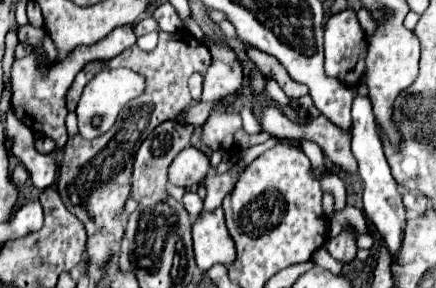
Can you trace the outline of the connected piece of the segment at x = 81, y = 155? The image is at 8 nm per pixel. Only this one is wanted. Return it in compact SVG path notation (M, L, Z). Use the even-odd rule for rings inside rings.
M160 32L160 40L158 40L158 46L150 52L146 50L140 50L140 48L128 48L124 50L122 54L118 54L116 58L108 60L106 64L108 68L132 68L134 72L140 72L146 76L146 94L130 100L130 104L124 106L122 114L118 116L114 128L96 138L96 140L84 140L80 136L74 136L72 140L66 142L64 146L64 158L60 162L60 176L58 176L58 192L62 196L62 202L64 206L76 214L86 232L88 232L88 244L86 244L86 252L88 252L88 258L92 262L96 262L98 266L106 264L108 258L112 258L112 242L120 240L122 238L122 232L124 232L124 226L116 220L116 214L122 210L126 198L130 196L130 174L132 174L132 164L134 164L134 154L142 142L142 138L146 138L146 134L150 134L150 130L154 130L154 126L162 124L164 120L170 120L170 118L176 118L178 114L182 114L190 104L192 104L192 96L188 92L188 78L194 74L194 72L200 72L204 74L206 68L210 66L210 52L206 48L204 42L196 40L194 36L186 34L186 32L174 32L174 34L166 34L166 32Z

